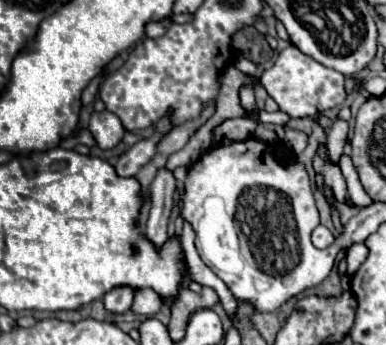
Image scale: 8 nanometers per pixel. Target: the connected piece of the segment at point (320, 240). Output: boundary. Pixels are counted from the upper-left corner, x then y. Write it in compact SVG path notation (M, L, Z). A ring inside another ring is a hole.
M317 225L311 239L313 239L313 245L315 245L317 249L325 249L325 247L329 247L329 245L335 241L333 233L331 233L325 225Z

